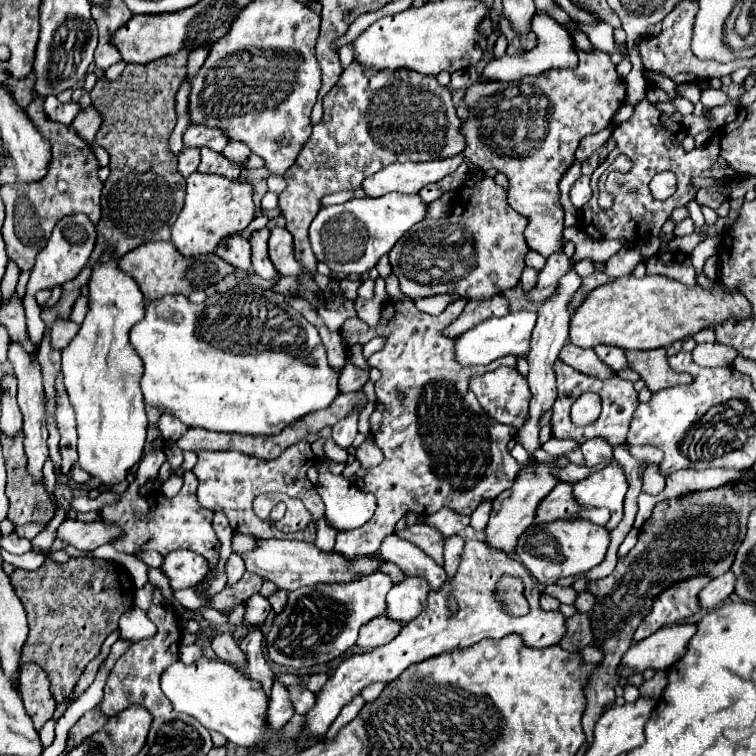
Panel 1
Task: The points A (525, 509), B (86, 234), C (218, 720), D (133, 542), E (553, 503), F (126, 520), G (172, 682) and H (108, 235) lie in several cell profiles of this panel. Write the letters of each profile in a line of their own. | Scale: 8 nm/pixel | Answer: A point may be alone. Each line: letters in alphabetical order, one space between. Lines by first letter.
A
B
C G
D F
E
H

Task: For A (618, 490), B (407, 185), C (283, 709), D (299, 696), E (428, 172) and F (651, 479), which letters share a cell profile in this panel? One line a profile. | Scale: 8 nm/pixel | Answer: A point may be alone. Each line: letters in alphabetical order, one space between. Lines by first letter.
A
B E
C
D
F

